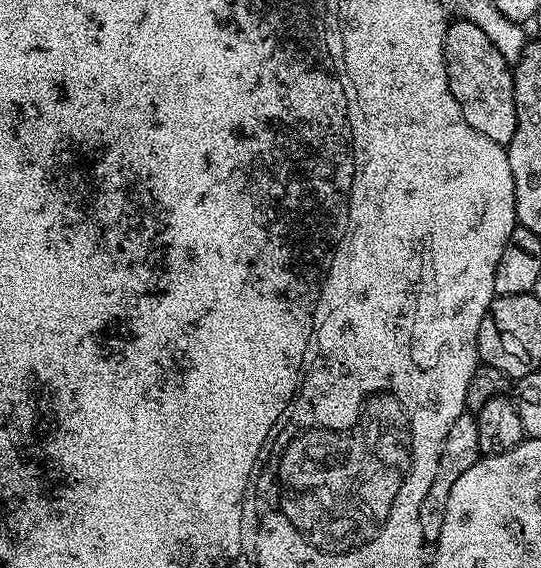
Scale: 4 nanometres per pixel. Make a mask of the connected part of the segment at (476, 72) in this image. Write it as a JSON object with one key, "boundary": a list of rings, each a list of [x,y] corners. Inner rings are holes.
{"boundary":[[[454,19],[445,35],[445,65],[451,94],[455,102],[459,102],[459,110],[463,110],[467,126],[479,130],[483,138],[491,138],[491,142],[507,146],[511,138],[515,138],[517,125],[513,68],[503,54],[495,50],[491,38],[487,38],[487,34],[483,34],[475,22]]]}

